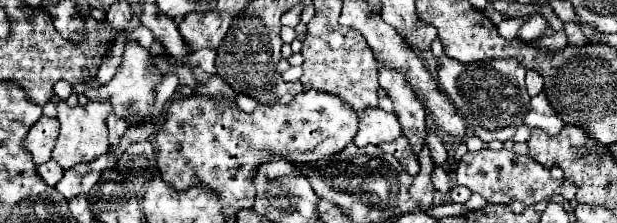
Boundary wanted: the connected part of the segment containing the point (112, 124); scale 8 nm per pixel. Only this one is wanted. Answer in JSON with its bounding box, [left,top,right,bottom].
[107,116,127,148]

